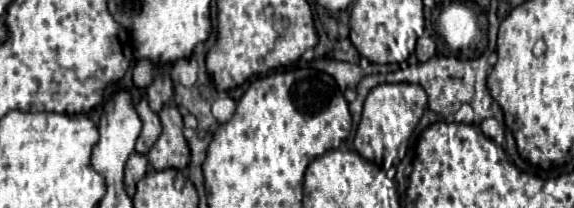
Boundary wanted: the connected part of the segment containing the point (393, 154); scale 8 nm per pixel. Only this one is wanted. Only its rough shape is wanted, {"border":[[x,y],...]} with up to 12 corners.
{"border":[[379,84],[355,150],[389,172],[427,108],[419,84]]}

